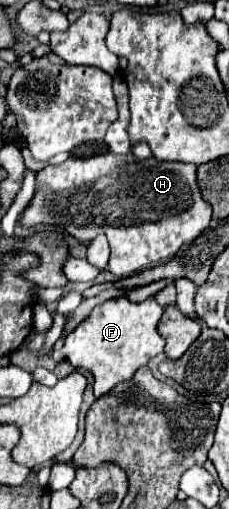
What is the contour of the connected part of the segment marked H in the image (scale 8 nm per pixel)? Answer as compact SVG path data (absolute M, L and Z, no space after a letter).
M108 151L86 159L70 157L60 165L46 165L44 169L36 171L34 197L30 205L20 213L18 223L24 229L36 225L62 227L68 235L72 235L82 245L92 243L96 235L104 233L110 243L108 271L118 279L124 279L142 269L168 263L184 243L194 241L210 225L212 207L206 203L206 199L202 199L196 171L198 171L196 165L158 161L154 157L140 161L132 153L116 155Z

